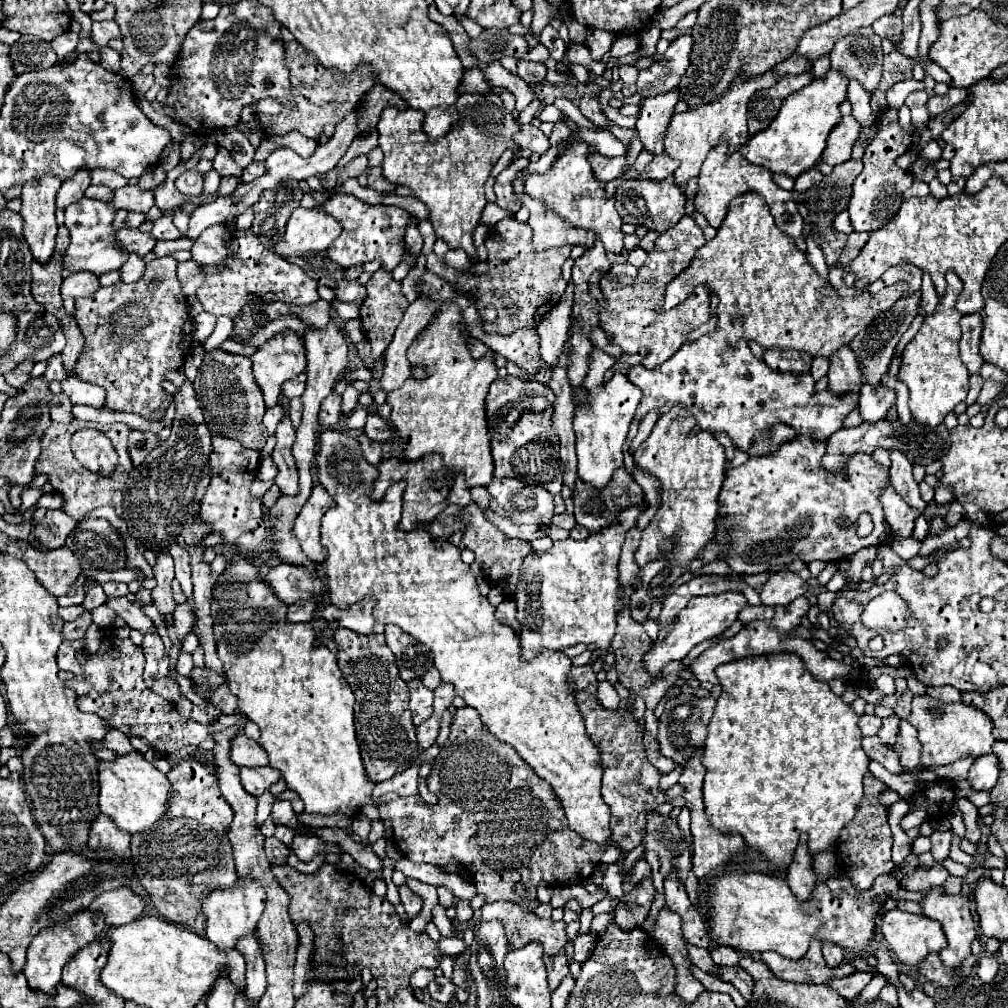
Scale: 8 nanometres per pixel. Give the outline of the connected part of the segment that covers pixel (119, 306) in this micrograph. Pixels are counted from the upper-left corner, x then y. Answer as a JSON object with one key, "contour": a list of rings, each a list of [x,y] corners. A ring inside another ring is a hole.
{"contour":[[[173,256],[151,260],[147,264],[141,280],[137,280],[133,284],[117,282],[109,288],[99,288],[89,298],[75,300],[73,316],[85,336],[85,350],[75,366],[75,372],[83,382],[91,382],[91,384],[105,388],[105,392],[107,392],[105,408],[107,410],[133,412],[143,418],[149,418],[155,412],[165,414],[165,410],[169,408],[169,394],[163,390],[165,374],[169,370],[179,370],[185,362],[185,356],[189,354],[189,350],[193,346],[193,334],[191,334],[193,318],[189,314],[187,298],[181,292],[175,270],[177,270],[177,260]],[[153,278],[159,278],[161,286],[155,292],[147,292],[147,284]]]}

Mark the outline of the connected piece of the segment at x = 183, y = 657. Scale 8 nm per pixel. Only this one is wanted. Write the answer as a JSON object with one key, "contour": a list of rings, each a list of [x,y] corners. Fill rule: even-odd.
{"contour":[[[181,652],[181,654],[179,654],[179,662],[177,662],[177,672],[179,672],[181,676],[189,678],[191,670],[193,670],[193,660],[191,660],[191,654]]]}

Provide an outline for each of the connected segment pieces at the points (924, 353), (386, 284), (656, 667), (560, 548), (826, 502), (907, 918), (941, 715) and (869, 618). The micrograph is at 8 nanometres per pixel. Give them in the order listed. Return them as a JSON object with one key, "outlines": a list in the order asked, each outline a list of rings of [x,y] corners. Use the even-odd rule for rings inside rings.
{"outlines":[[[[947,272],[945,280],[947,280],[945,296],[939,300],[935,314],[923,320],[921,330],[905,346],[903,362],[897,374],[897,378],[905,382],[909,388],[909,410],[913,414],[913,420],[923,426],[939,426],[943,418],[949,412],[953,412],[953,408],[959,402],[963,402],[963,398],[969,392],[969,372],[959,358],[957,346],[961,338],[959,328],[961,314],[955,310],[955,302],[963,290],[963,282],[955,272]]],[[[377,270],[371,280],[367,282],[367,298],[363,300],[361,304],[361,324],[363,324],[363,332],[367,336],[367,340],[371,342],[371,348],[373,348],[373,358],[381,358],[383,352],[387,350],[387,346],[391,344],[393,340],[393,334],[395,334],[395,328],[399,326],[401,318],[403,318],[403,312],[407,308],[407,300],[405,296],[401,294],[401,286],[399,282],[393,280],[391,272],[385,272],[385,270]]],[[[721,592],[717,596],[695,596],[695,598],[691,598],[689,604],[671,622],[661,624],[659,638],[651,644],[649,652],[643,656],[645,670],[651,674],[651,678],[659,678],[661,670],[669,662],[683,660],[691,652],[691,648],[695,648],[703,640],[709,640],[709,638],[725,632],[737,620],[737,616],[745,604],[747,604],[747,600],[741,592]]],[[[647,504],[631,506],[627,510],[621,510],[615,522],[585,540],[573,540],[567,538],[563,542],[555,542],[553,550],[547,554],[529,554],[521,566],[521,580],[517,584],[515,592],[515,602],[517,602],[517,620],[521,622],[521,656],[525,662],[537,658],[545,650],[565,650],[575,644],[595,644],[602,650],[601,657],[605,658],[607,648],[615,636],[617,630],[617,588],[619,588],[619,572],[617,572],[617,562],[619,562],[619,552],[623,546],[625,534],[635,526],[637,516],[647,508]]],[[[797,436],[795,442],[789,442],[779,450],[779,454],[769,454],[769,456],[753,456],[749,458],[743,466],[739,468],[729,468],[721,494],[719,494],[719,516],[727,516],[731,524],[735,526],[731,546],[729,546],[729,558],[727,552],[721,552],[717,542],[713,540],[713,546],[707,546],[699,558],[703,562],[713,562],[723,556],[729,562],[729,568],[733,574],[759,574],[767,572],[771,566],[783,566],[793,560],[803,560],[805,564],[813,560],[823,560],[823,562],[839,562],[851,554],[855,554],[859,548],[865,546],[879,546],[881,538],[889,534],[889,526],[885,522],[883,510],[879,506],[879,486],[883,482],[889,482],[889,468],[879,466],[871,456],[867,454],[857,454],[849,458],[847,466],[847,476],[827,472],[821,468],[821,446],[815,446],[811,438],[801,438]],[[861,512],[869,512],[873,516],[873,532],[867,538],[857,538],[853,520]],[[845,518],[851,522],[851,526],[839,526],[837,520]]],[[[897,908],[881,916],[881,932],[897,960],[915,970],[929,954],[947,948],[947,938],[937,922],[927,916],[903,914]]],[[[915,696],[911,702],[911,716],[909,722],[919,730],[919,742],[921,742],[921,764],[927,768],[939,768],[953,764],[961,758],[977,758],[992,753],[993,736],[991,728],[993,722],[987,714],[981,710],[967,706],[967,704],[945,704],[939,700],[925,696]]],[[[883,592],[865,606],[861,622],[869,630],[897,632],[907,626],[909,616],[909,604],[897,592]]]]}

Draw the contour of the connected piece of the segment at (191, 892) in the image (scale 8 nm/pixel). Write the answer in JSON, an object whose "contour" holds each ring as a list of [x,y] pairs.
{"contour":[[[197,760],[179,762],[169,774],[171,810],[151,830],[131,838],[131,854],[139,858],[139,882],[155,908],[169,922],[189,930],[203,930],[201,902],[217,888],[235,886],[233,850],[225,832],[233,822],[229,802],[219,794],[217,776]]]}

